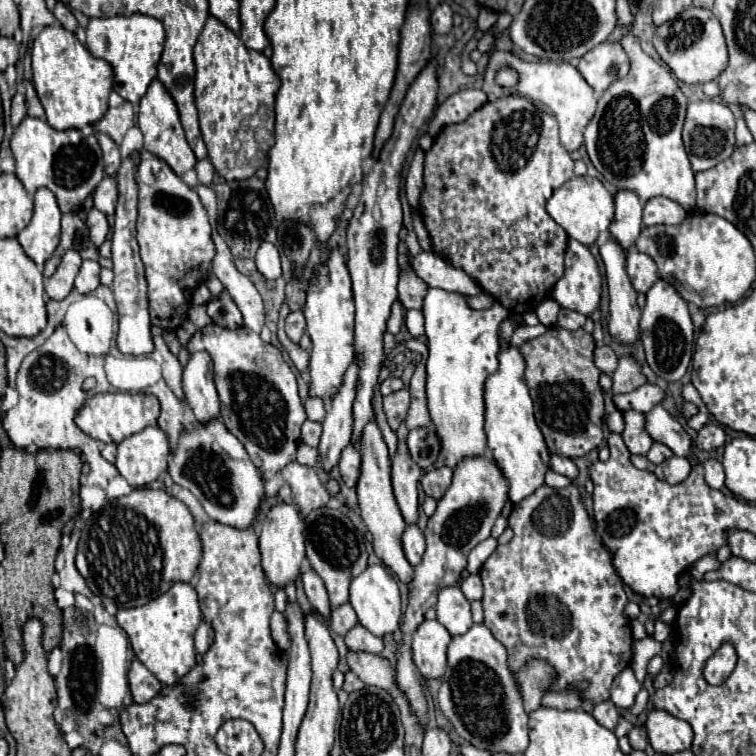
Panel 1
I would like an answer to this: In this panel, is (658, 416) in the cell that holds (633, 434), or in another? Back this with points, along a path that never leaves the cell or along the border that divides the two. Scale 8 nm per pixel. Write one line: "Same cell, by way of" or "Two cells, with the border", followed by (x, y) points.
Two cells, with the border (644, 413), (645, 430), (649, 433), (649, 436), (651, 436), (651, 438), (654, 441)

